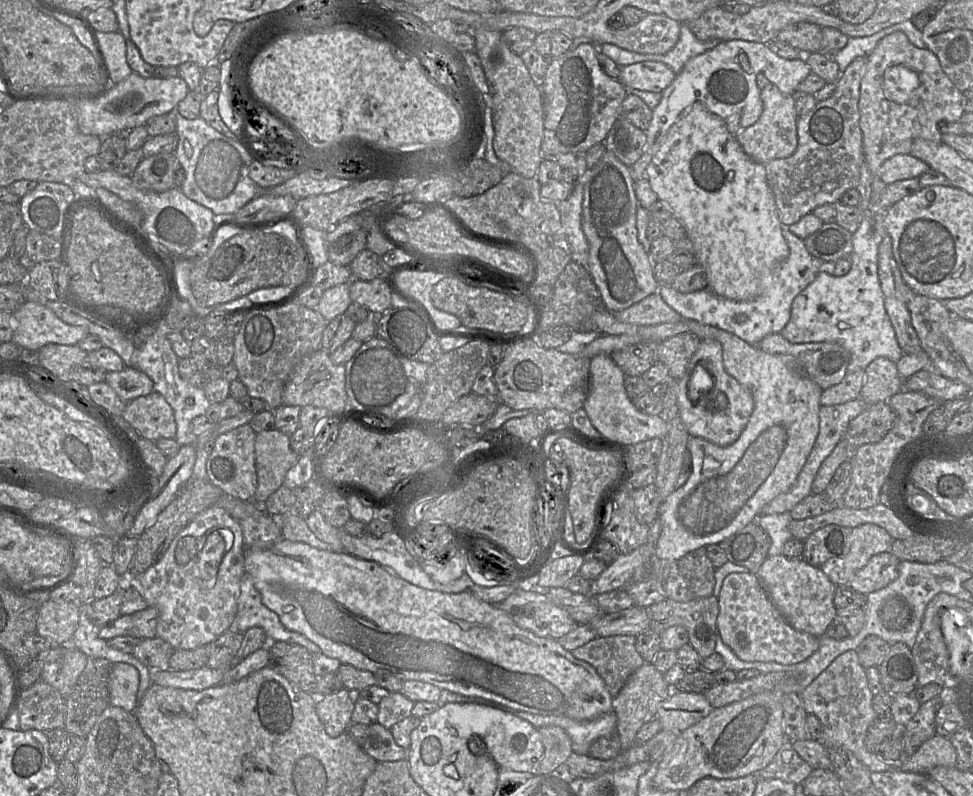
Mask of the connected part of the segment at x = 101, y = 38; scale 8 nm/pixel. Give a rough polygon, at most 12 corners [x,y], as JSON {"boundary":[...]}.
{"boundary":[[97,31],[110,84],[133,72],[119,31]]}

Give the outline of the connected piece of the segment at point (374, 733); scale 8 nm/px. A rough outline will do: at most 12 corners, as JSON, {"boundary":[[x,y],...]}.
{"boundary":[[375,722],[362,748],[376,762],[407,758],[390,729]]}

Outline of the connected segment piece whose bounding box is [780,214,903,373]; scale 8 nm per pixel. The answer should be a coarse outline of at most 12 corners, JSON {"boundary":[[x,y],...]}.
{"boundary":[[883,214],[853,233],[851,269],[820,272],[781,335],[831,342],[847,373],[903,351],[884,306]]}

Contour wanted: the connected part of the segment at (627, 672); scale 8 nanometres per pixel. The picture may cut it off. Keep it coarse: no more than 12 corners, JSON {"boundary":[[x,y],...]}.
{"boundary":[[595,637],[571,653],[615,697],[645,662],[635,637]]}

